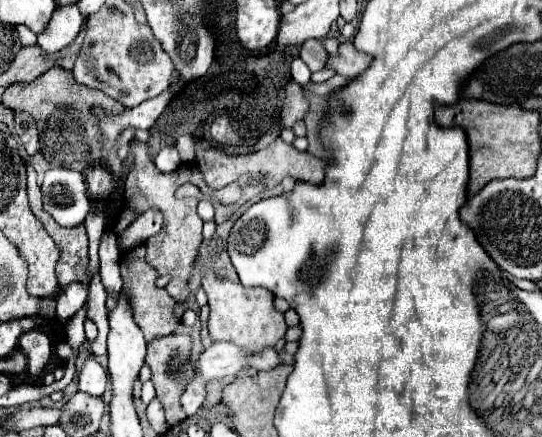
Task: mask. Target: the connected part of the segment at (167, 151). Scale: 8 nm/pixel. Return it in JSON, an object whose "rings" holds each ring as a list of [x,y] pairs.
{"rings":[[[164,147],[156,159],[154,159],[156,167],[162,169],[162,171],[174,171],[178,165],[180,165],[180,157],[178,157],[178,151],[176,147]]]}

